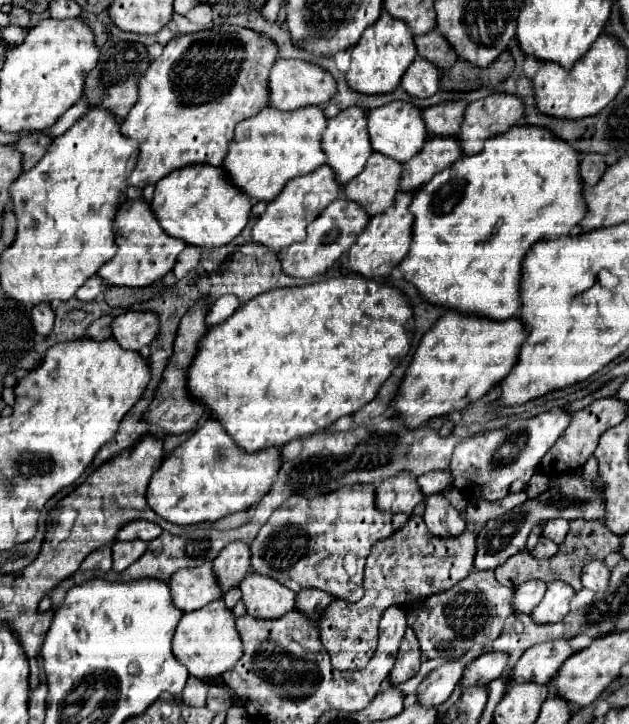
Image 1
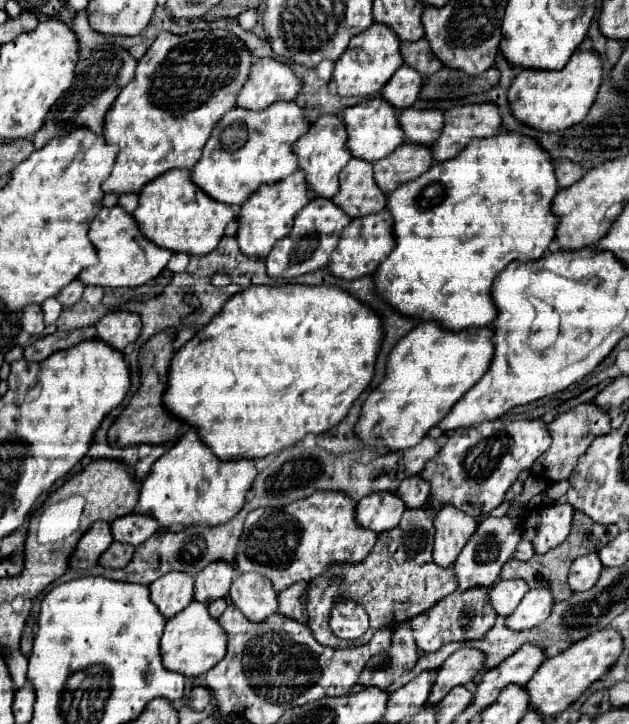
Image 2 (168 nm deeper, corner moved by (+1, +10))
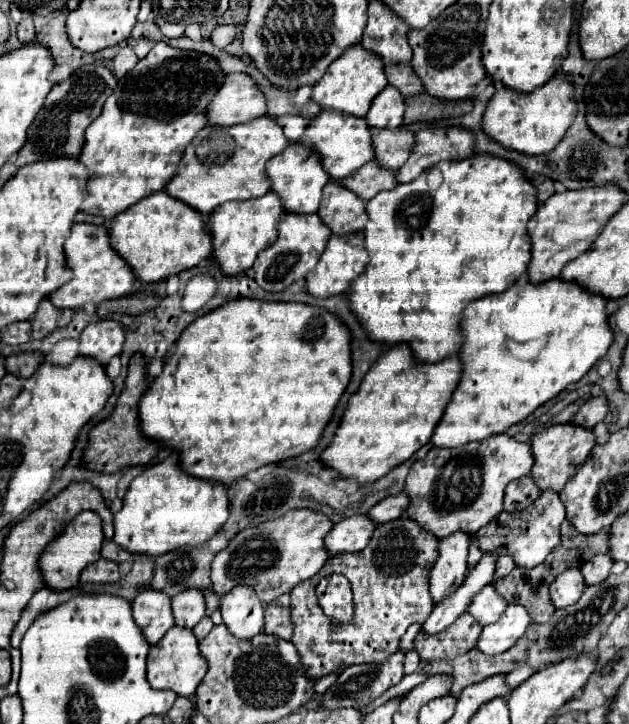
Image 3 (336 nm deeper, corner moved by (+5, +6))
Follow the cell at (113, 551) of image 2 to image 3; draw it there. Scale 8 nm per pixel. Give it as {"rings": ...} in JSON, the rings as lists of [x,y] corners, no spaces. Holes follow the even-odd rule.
{"rings":[[[99,558],[97,562],[89,564],[85,572],[81,572],[81,582],[117,582],[119,578],[119,564],[105,558]]]}

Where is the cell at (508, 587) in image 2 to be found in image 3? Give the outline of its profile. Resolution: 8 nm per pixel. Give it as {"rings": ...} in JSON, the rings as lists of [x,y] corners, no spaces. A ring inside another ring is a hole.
{"rings":[[[487,584],[475,598],[473,602],[469,604],[469,610],[473,614],[473,618],[487,626],[487,624],[493,624],[495,620],[501,618],[501,612],[505,612],[507,604],[505,604],[505,598],[495,590],[493,584]]]}

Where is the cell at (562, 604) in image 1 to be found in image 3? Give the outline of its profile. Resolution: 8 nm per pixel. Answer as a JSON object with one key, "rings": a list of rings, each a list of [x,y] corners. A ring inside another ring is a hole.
{"rings":[[[511,604],[501,616],[501,620],[483,628],[477,648],[487,656],[501,654],[509,650],[525,634],[529,624],[531,624],[529,610],[521,604]]]}

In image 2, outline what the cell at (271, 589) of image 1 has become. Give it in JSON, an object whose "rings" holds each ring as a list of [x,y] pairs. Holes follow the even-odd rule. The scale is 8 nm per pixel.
{"rings":[[[255,572],[237,576],[231,584],[229,596],[251,622],[263,622],[277,612],[277,592],[265,576],[257,576]]]}

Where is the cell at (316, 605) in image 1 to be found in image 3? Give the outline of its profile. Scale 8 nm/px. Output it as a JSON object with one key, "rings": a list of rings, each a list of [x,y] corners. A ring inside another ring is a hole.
{"rings":[[[281,594],[277,600],[273,600],[267,608],[265,608],[265,632],[267,634],[275,634],[283,640],[291,640],[293,636],[293,622],[291,622],[291,612],[289,612],[289,604],[291,598],[289,594]]]}

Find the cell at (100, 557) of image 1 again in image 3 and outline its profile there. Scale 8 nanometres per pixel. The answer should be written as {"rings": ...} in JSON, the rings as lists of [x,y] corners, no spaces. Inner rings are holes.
{"rings":[[[81,512],[65,528],[65,532],[45,548],[45,552],[41,556],[41,572],[43,572],[45,584],[55,590],[65,590],[65,588],[77,586],[79,576],[85,570],[85,566],[89,566],[101,558],[101,544],[103,544],[101,518],[95,512]]]}

